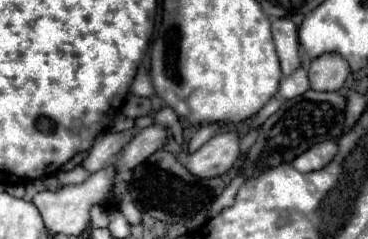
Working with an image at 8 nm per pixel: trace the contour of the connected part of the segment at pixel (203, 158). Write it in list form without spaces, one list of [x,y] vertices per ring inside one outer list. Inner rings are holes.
[[[223,131],[211,137],[203,147],[191,153],[185,161],[185,167],[199,177],[217,177],[227,173],[241,155],[239,133]]]

